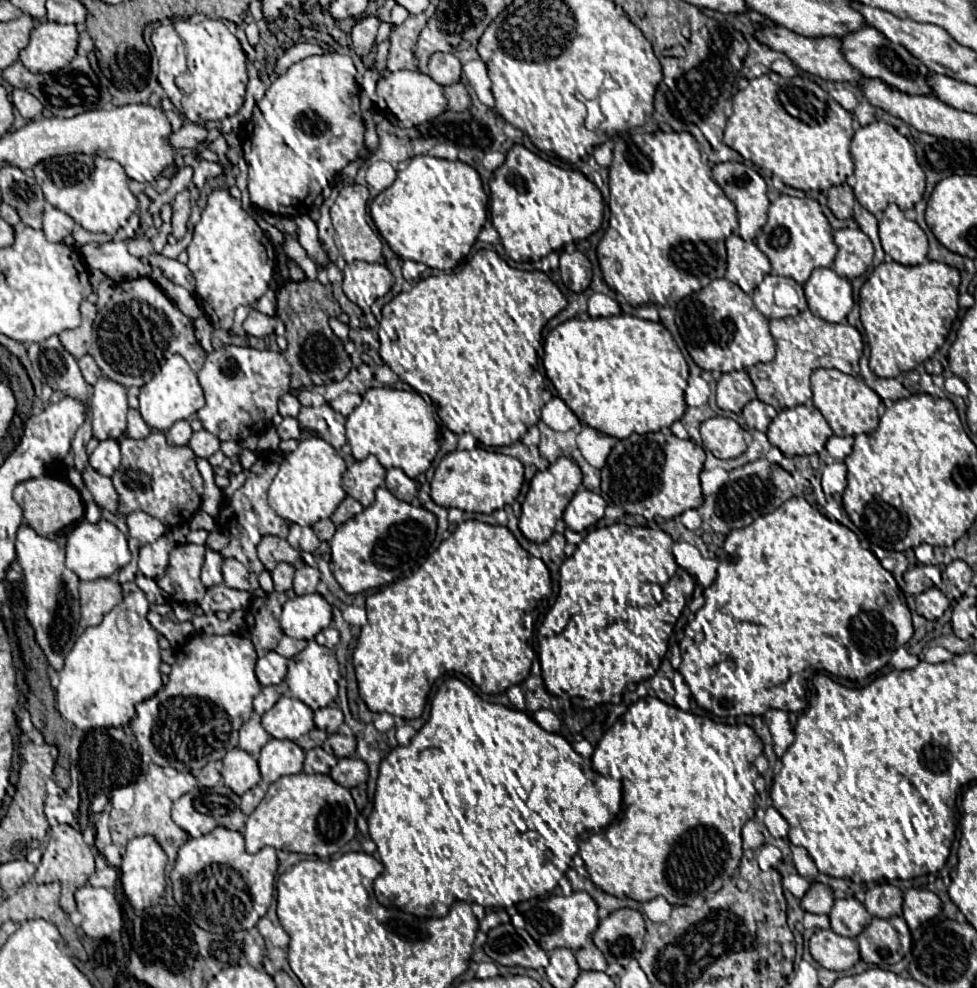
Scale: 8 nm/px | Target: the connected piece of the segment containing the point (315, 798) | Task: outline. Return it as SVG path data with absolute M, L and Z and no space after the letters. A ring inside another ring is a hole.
M296 773L296 775L280 777L278 781L274 781L268 787L262 803L246 819L246 831L244 831L246 851L256 853L262 847L274 847L274 849L294 851L294 853L304 853L304 855L330 857L330 855L338 853L354 837L354 833L356 833L356 819L354 818L359 814L350 791L346 787L334 783L334 779L330 779L330 775Z

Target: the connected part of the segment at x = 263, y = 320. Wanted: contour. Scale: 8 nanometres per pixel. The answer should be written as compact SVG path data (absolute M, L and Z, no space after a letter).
M252 309L248 313L248 317L246 317L246 321L244 321L242 327L244 327L244 331L248 335L264 337L264 335L274 333L274 319L268 317L268 315L264 315L264 313L260 313L260 311L256 311L256 309Z

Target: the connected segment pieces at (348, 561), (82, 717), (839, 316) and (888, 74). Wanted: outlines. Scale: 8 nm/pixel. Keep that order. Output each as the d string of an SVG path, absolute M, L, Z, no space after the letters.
M378 487L376 501L336 529L330 541L332 573L340 587L350 595L368 591L370 587L390 585L396 579L412 575L426 561L432 549L434 533L434 513L400 501L386 487Z
M142 590L130 591L104 615L100 625L86 627L64 659L56 703L60 715L78 729L122 727L134 717L136 703L162 687L158 631L148 623L149 602Z
M828 267L812 271L804 283L804 293L810 311L830 323L840 323L854 307L850 281Z
M870 25L860 27L858 31L846 33L844 37L840 37L842 43L842 53L844 59L858 69L864 77L876 77L882 79L884 83L892 85L898 91L906 91L912 95L932 95L928 83L926 83L926 75L930 75L930 71L924 67L922 61L918 61L914 55L910 55L902 45L890 43L880 31L876 31Z

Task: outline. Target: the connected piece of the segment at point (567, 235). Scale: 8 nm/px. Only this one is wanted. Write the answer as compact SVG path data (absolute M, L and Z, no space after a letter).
M514 145L490 179L490 215L506 255L514 261L538 261L564 245L586 239L602 225L604 201L598 187L580 171L552 165L524 145Z

